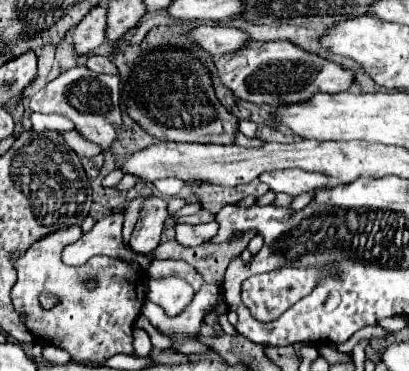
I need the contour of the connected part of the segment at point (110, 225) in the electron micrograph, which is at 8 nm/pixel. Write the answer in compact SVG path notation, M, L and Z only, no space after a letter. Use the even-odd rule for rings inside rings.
M112 212L110 216L102 216L88 234L84 234L78 242L64 248L64 252L62 252L64 264L82 266L92 256L104 254L104 256L126 260L136 268L148 270L149 259L133 251L128 252L124 248L122 224L124 224L124 212Z

